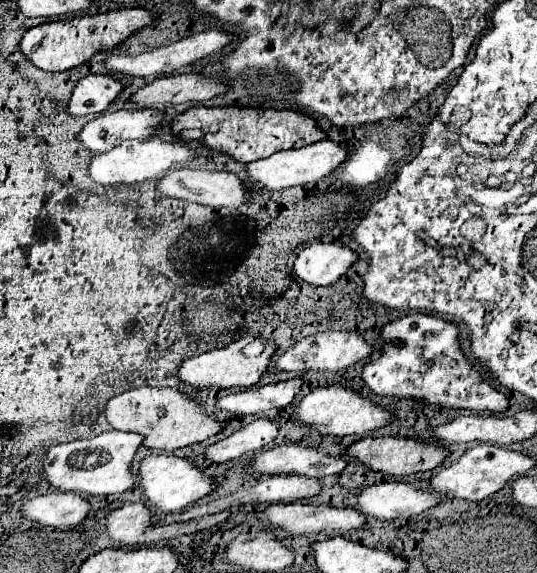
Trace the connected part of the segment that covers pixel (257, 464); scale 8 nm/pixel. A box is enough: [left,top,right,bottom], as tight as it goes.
[250,443,348,477]

